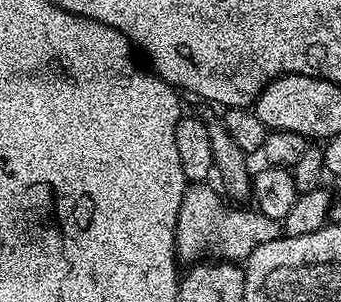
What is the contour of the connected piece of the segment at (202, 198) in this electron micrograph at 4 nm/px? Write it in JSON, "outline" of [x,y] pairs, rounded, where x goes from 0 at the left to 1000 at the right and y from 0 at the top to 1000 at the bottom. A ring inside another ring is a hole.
{"outline":[[[607,603],[566,606],[540,636],[516,722],[519,861],[540,868],[543,858],[551,877],[595,861],[601,848],[633,864],[724,861],[733,834],[768,801],[777,728],[748,692],[677,699],[660,649],[630,616],[610,616]]]}

